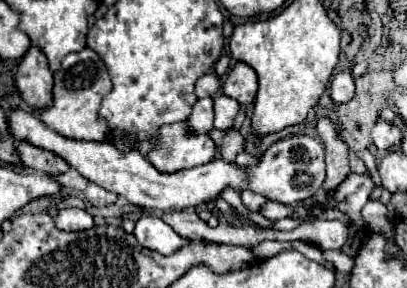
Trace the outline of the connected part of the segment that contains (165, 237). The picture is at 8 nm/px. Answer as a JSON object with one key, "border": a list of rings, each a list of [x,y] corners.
{"border":[[[144,215],[136,221],[134,237],[138,239],[138,243],[142,247],[156,251],[156,253],[162,253],[162,255],[172,255],[172,253],[176,253],[178,249],[182,249],[184,245],[190,243],[190,239],[180,237],[162,219],[150,217],[150,215]]]}

